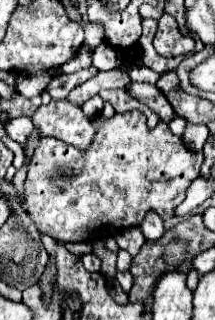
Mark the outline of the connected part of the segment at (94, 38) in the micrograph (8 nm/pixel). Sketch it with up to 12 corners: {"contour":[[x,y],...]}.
{"contour":[[86,23],[84,45],[94,51],[102,43],[102,29]]}

